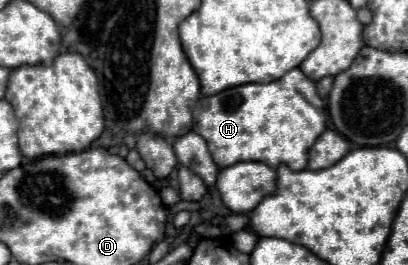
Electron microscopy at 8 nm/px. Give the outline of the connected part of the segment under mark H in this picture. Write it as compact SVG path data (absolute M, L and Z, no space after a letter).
M300 68L290 70L274 82L242 84L214 96L200 96L192 116L192 130L206 140L218 168L242 160L256 160L270 168L286 164L292 170L304 170L312 144L326 128L324 102L316 94L316 84Z

